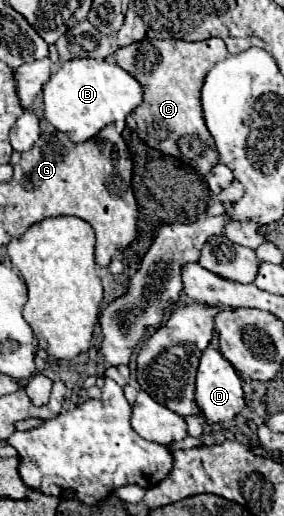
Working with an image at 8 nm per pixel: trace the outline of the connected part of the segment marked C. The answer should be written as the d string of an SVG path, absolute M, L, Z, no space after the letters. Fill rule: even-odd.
M145 38L115 52L115 62L143 86L143 102L133 112L137 134L147 142L147 146L181 158L203 176L219 162L219 154L203 120L201 88L207 72L225 58L227 48L221 38L209 38L203 42Z

